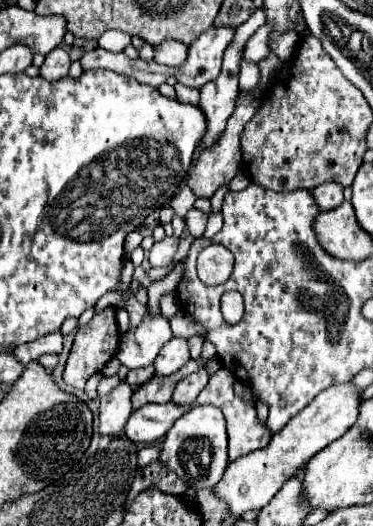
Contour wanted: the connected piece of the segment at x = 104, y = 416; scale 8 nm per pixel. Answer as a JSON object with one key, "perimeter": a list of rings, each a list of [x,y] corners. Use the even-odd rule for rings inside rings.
{"perimeter":[[[122,364],[118,370],[120,384],[108,394],[100,398],[100,434],[120,438],[124,434],[124,422],[128,420],[128,414],[132,412],[130,396],[132,390],[124,382],[128,368]]]}

